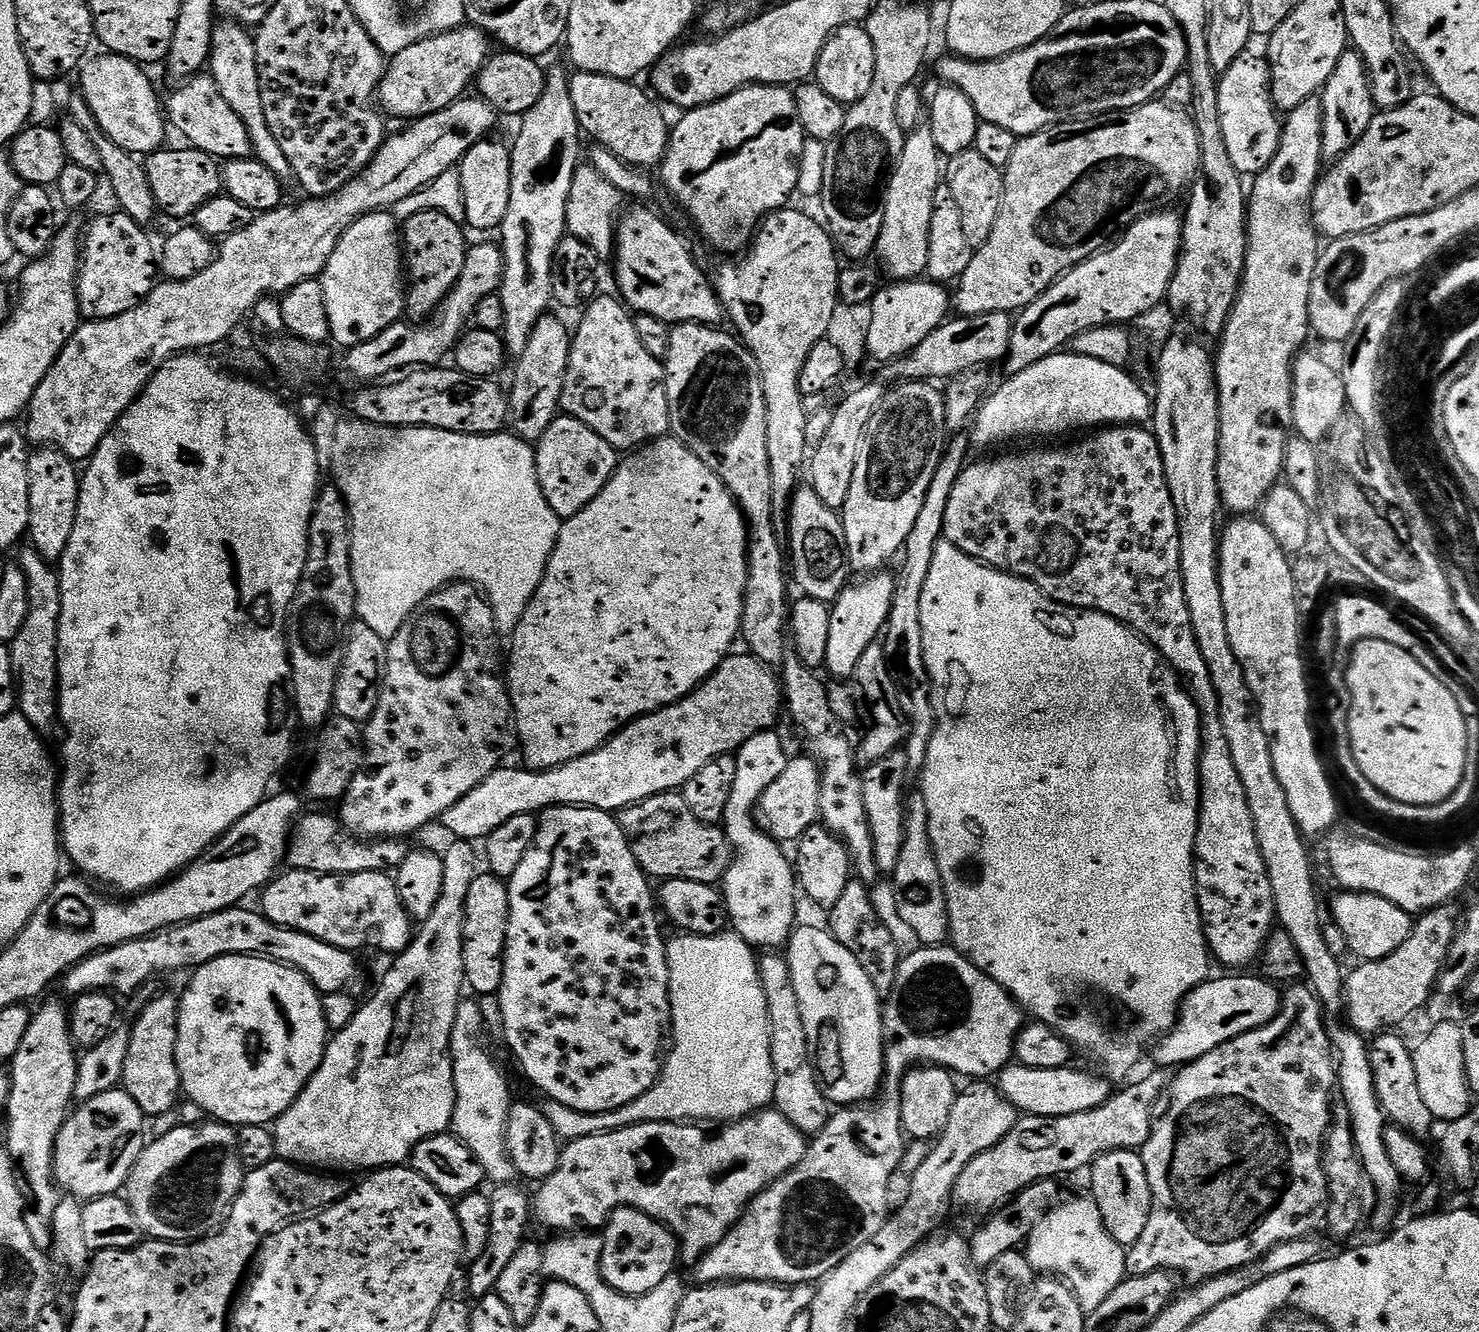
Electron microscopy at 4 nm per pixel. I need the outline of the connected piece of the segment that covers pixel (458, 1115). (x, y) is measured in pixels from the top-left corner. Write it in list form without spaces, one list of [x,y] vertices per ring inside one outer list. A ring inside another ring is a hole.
[[[461,999],[456,1011],[456,1025],[452,1031],[452,1069],[454,1070],[454,1086],[456,1087],[456,1105],[452,1115],[451,1131],[464,1145],[478,1158],[485,1177],[492,1180],[496,1186],[508,1186],[511,1180],[517,1179],[516,1167],[510,1162],[506,1150],[506,1122],[508,1121],[508,1109],[514,1103],[514,1097],[508,1093],[508,1080],[500,1073],[498,1065],[492,1061],[492,1056],[480,1045],[480,1008],[475,1004],[475,999]]]

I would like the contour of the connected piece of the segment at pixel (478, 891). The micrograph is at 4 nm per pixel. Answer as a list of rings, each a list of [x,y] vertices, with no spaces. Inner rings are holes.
[[[477,874],[474,886],[470,886],[470,894],[466,894],[466,922],[464,923],[464,978],[469,989],[477,992],[475,995],[495,997],[502,986],[504,973],[504,947],[508,933],[508,911],[510,898],[508,885],[501,877],[491,874]]]

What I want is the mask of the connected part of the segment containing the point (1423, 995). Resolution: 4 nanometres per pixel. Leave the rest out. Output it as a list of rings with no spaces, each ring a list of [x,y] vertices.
[[[1441,906],[1423,913],[1413,923],[1410,938],[1406,938],[1394,954],[1381,960],[1357,963],[1357,968],[1347,973],[1344,982],[1346,1020],[1361,1036],[1372,1038],[1385,1030],[1395,1029],[1395,1024],[1410,1019],[1431,998],[1432,992],[1434,996],[1458,927],[1448,910]]]

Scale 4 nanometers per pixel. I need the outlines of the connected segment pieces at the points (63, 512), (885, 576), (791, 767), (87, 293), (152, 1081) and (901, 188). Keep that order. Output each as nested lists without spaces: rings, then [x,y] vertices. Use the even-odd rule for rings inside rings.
[[[42,446],[28,458],[27,476],[30,478],[30,522],[28,533],[31,545],[48,563],[57,563],[69,544],[77,520],[80,497],[79,471],[75,463],[60,449]]]
[[[888,570],[873,572],[857,588],[844,588],[830,608],[830,639],[826,641],[826,658],[823,667],[832,678],[855,677],[856,667],[862,654],[881,639],[888,624],[890,606],[894,602],[896,576]]]
[[[807,754],[793,755],[788,761],[786,770],[782,770],[782,774],[778,774],[778,778],[774,778],[774,782],[770,782],[770,786],[766,786],[766,794],[762,794],[758,805],[758,823],[769,836],[773,836],[775,840],[781,842],[799,841],[802,834],[806,834],[806,830],[810,830],[820,819],[820,798],[821,798],[821,774],[820,766]]]
[[[112,210],[109,216],[98,217],[88,233],[83,233],[80,274],[76,278],[81,317],[101,320],[126,314],[152,293],[158,283],[158,252],[144,232],[145,225],[122,211]]]
[[[157,994],[139,1011],[136,1025],[130,1028],[130,1050],[126,1050],[122,1088],[130,1094],[130,1098],[134,1098],[134,1102],[138,1102],[145,1117],[153,1118],[164,1111],[175,1109],[182,1096],[176,1061],[180,1001],[175,995]]]
[[[921,124],[905,137],[903,152],[888,184],[886,211],[877,244],[881,265],[898,282],[919,279],[927,271],[930,217],[934,194],[942,183],[942,160],[928,125]]]

